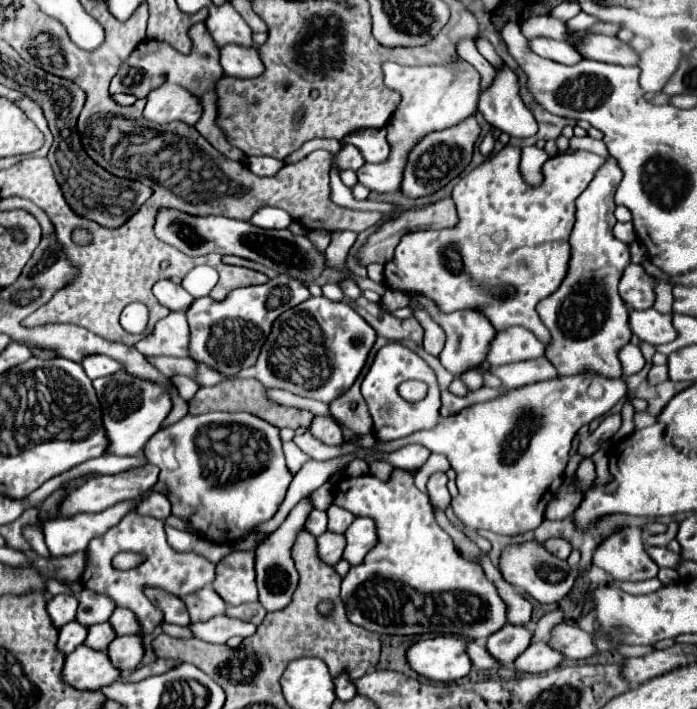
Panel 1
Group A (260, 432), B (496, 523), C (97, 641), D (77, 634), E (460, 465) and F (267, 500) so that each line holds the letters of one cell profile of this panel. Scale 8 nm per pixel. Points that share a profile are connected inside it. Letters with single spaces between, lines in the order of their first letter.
A F
B E
C
D

